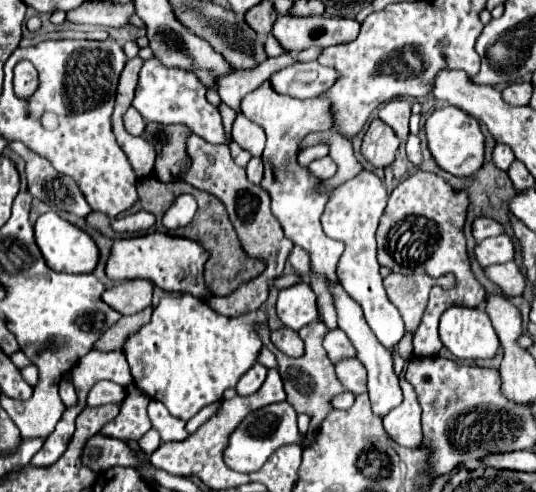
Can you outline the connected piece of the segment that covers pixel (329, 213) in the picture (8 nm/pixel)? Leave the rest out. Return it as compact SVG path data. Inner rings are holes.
M364 170L355 178L340 184L332 192L332 198L322 214L322 228L330 238L342 240L346 244L346 250L338 264L340 284L362 306L366 322L376 334L376 338L380 340L380 344L394 352L394 370L396 374L400 374L406 360L400 356L400 352L396 352L396 344L402 340L406 330L398 308L386 296L386 290L382 286L382 276L380 276L380 264L376 260L376 228L380 216L384 214L386 200L388 200L388 192L382 180L374 172Z

